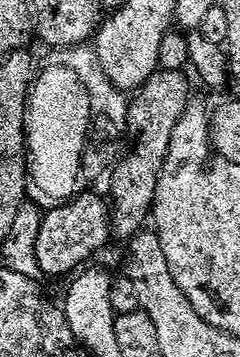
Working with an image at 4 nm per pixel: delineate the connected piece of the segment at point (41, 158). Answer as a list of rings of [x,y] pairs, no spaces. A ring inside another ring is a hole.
[[[48,67],[44,72],[37,74],[33,78],[28,89],[28,102],[24,104],[24,141],[26,144],[26,183],[28,186],[29,194],[34,200],[37,207],[41,209],[47,209],[49,207],[57,207],[59,203],[67,203],[69,199],[73,198],[77,194],[77,170],[79,156],[80,140],[84,135],[84,130],[88,124],[88,104],[87,101],[90,98],[85,80],[79,79],[74,72],[68,67]]]

